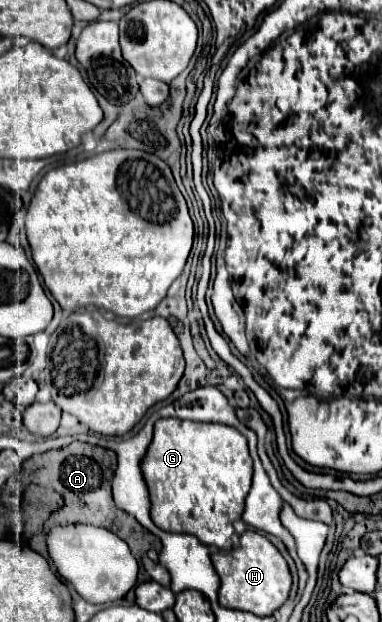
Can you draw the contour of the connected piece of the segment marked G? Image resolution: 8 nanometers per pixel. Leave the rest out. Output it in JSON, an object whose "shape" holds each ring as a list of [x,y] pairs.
{"shape":[[[162,418],[154,426],[154,440],[142,462],[152,500],[152,520],[166,532],[184,532],[196,536],[202,544],[232,550],[234,522],[242,518],[244,498],[252,486],[252,458],[248,454],[246,436],[226,424],[200,424],[178,418]]]}

